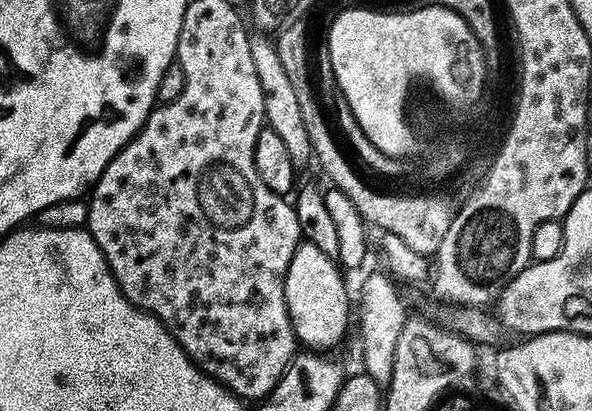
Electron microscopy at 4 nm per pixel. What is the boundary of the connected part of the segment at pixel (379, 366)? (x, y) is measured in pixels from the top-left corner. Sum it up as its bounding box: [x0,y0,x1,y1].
[360,270,410,386]

